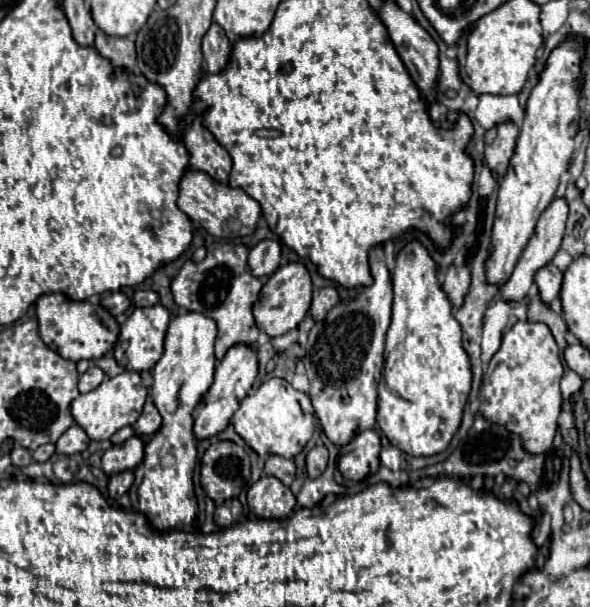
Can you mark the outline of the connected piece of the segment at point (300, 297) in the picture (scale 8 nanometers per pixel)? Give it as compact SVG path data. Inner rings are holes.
M288 263L282 265L262 287L258 303L254 305L254 317L260 329L264 329L270 337L284 335L290 329L296 329L298 323L306 317L312 303L312 279L310 271L304 263Z

